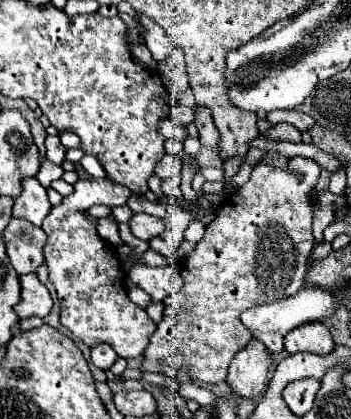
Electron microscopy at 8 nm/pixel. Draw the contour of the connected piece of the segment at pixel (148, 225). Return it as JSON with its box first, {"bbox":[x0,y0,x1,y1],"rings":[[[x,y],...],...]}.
{"bbox":[130,214,166,240],"rings":[[[134,214],[134,218],[130,220],[130,230],[136,238],[140,240],[150,240],[158,234],[162,234],[166,228],[166,222],[158,216],[150,216],[150,214]]]}

